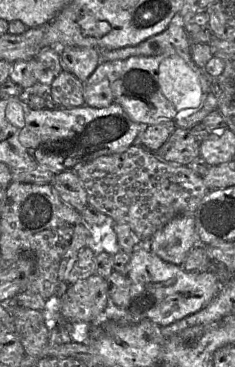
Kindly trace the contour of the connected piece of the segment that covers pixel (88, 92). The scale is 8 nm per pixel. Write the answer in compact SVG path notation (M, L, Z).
M124 60L101 61L94 72L83 83L83 96L86 105L102 108L115 102L113 82L121 71Z

